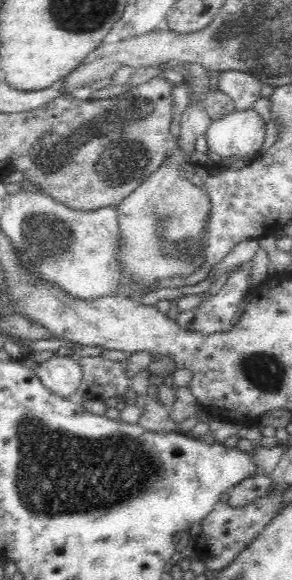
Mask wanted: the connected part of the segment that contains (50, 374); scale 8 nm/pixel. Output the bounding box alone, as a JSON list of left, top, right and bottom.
[34,356,82,399]

